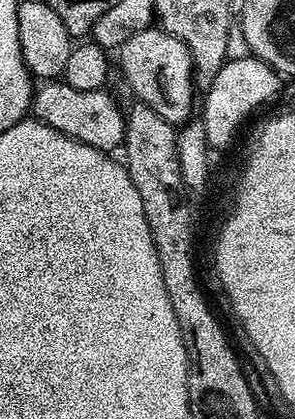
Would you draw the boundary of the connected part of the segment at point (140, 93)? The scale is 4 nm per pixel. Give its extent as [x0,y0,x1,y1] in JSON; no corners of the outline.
[119,27,194,127]

